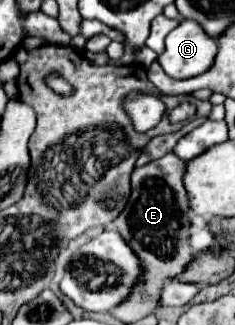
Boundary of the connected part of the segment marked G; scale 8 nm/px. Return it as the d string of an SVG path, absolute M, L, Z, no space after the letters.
M181 19L177 29L167 37L167 49L159 55L159 63L169 77L189 79L201 75L213 65L217 41L211 39L193 19Z

